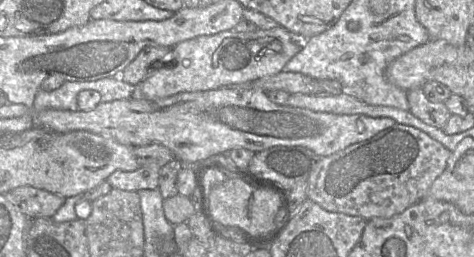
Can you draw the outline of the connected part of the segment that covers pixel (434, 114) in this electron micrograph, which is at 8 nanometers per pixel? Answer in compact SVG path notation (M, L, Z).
M422 87L407 90L410 112L428 125L443 128L451 116L444 102L430 101Z

